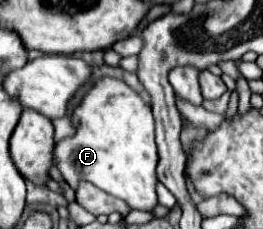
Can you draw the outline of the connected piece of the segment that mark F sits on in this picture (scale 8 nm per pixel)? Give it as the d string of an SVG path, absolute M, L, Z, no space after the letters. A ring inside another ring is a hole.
M101 78L73 110L71 120L75 120L75 136L61 140L55 146L61 176L71 186L77 180L87 180L103 192L125 200L133 210L155 210L159 182L155 170L159 154L151 106L145 104L125 82Z

